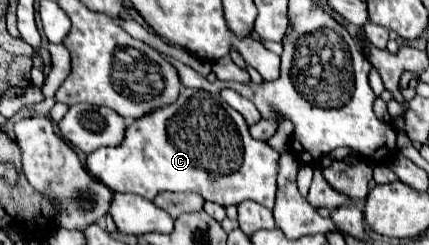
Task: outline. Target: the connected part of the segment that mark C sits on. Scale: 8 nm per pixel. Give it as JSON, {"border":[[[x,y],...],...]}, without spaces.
{"border":[[[185,88],[175,104],[149,112],[139,120],[131,120],[125,132],[125,140],[117,148],[101,148],[87,156],[87,170],[113,192],[133,192],[145,200],[153,200],[159,192],[197,192],[205,200],[217,202],[223,208],[253,200],[265,208],[273,208],[277,190],[281,154],[263,140],[255,140],[249,134],[245,118],[233,110],[221,96],[213,96],[205,90]]]}

